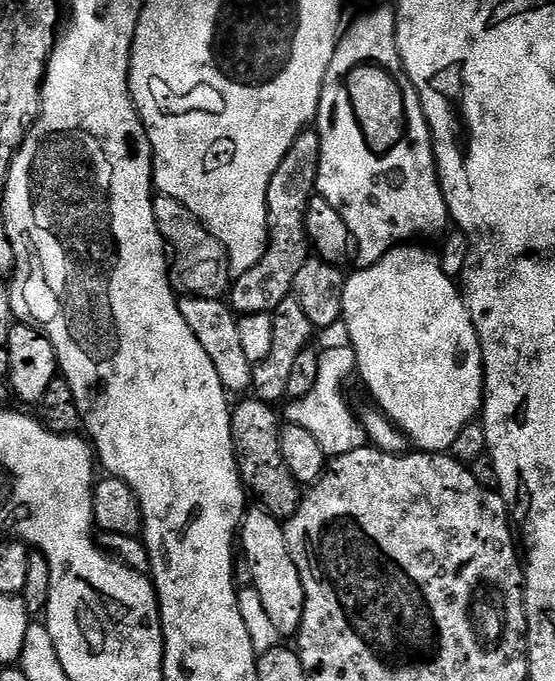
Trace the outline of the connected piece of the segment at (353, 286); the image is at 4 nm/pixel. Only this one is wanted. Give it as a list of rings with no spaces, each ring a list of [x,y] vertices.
[[[401,246],[399,248],[393,248],[391,252],[388,252],[380,259],[377,264],[374,266],[370,266],[369,268],[361,268],[359,270],[353,271],[353,276],[349,275],[344,282],[344,315],[342,317],[343,327],[348,327],[348,338],[346,338],[347,343],[351,345],[354,350],[354,354],[357,356],[357,364],[356,364],[356,372],[358,376],[364,379],[364,384],[368,387],[368,392],[370,395],[376,399],[375,407],[379,409],[379,411],[383,412],[385,416],[388,417],[389,420],[392,421],[393,424],[396,425],[397,428],[400,429],[401,432],[404,433],[405,437],[409,441],[412,440],[417,449],[426,451],[426,452],[443,452],[447,453],[449,449],[452,447],[452,443],[454,442],[454,438],[458,438],[458,434],[462,434],[462,430],[465,426],[470,423],[473,423],[477,419],[478,413],[481,411],[482,405],[484,403],[484,359],[482,358],[482,350],[480,349],[480,339],[478,338],[478,334],[474,330],[474,322],[470,318],[470,314],[468,313],[468,301],[464,299],[461,289],[458,287],[457,281],[453,279],[453,277],[448,276],[444,273],[444,265],[442,263],[441,257],[439,255],[436,256],[432,252],[427,252],[424,248],[412,248],[416,246]]]

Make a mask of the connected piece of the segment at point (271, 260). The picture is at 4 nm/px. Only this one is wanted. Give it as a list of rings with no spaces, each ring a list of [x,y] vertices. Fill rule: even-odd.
[[[305,130],[290,146],[286,158],[274,170],[268,187],[268,248],[254,270],[235,277],[230,288],[230,307],[240,316],[275,312],[276,307],[293,295],[294,278],[298,270],[310,259],[308,243],[308,204],[316,192],[316,179],[320,173],[320,134]]]

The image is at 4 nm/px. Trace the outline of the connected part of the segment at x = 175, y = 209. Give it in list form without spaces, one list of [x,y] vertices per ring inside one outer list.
[[[157,195],[152,205],[158,230],[170,253],[170,279],[173,289],[181,297],[221,299],[230,288],[230,269],[228,253],[224,251],[218,238],[211,236],[207,228],[200,223],[200,219],[182,202],[169,196]]]

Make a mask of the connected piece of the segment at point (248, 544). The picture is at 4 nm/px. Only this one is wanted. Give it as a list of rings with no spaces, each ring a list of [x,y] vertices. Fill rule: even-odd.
[[[259,506],[249,507],[238,532],[238,544],[244,547],[244,556],[248,559],[248,572],[252,575],[251,587],[258,590],[258,598],[262,598],[278,634],[281,638],[295,637],[302,626],[304,591],[298,566],[294,566],[294,558],[290,558],[284,524]]]

